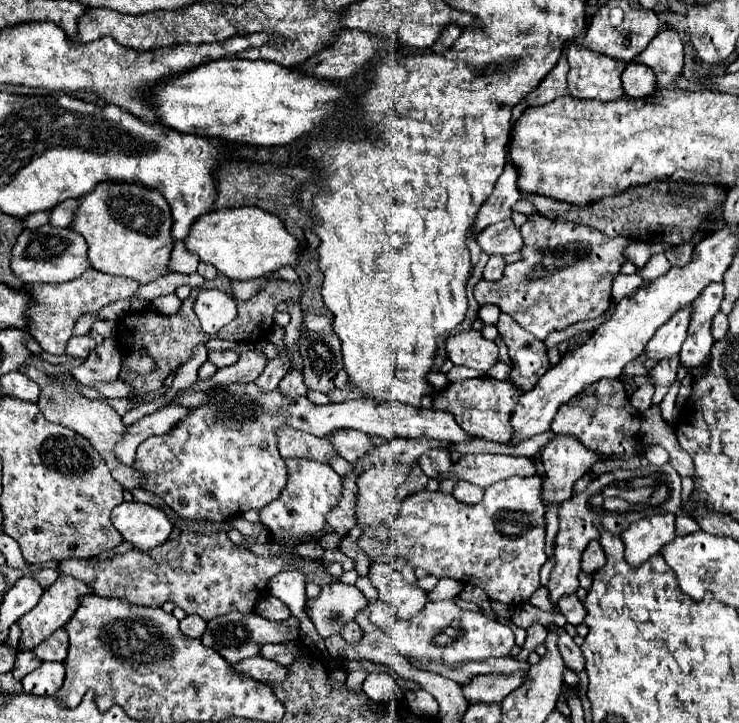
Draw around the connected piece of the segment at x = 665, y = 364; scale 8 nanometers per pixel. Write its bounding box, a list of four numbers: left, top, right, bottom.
[649,356,679,388]

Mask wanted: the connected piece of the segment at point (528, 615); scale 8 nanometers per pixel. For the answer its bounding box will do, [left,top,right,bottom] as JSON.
[511,604,565,628]

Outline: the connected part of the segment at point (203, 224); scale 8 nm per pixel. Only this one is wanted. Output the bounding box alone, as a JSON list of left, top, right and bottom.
[185,208,299,280]

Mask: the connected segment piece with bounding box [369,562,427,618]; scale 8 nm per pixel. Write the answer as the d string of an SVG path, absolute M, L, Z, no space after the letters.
M373 562L369 568L369 580L377 588L379 598L389 604L399 618L415 616L427 602L421 588L413 588L405 578L385 562Z

